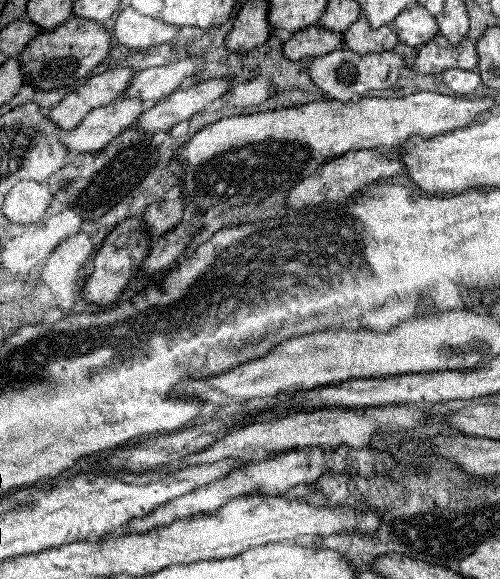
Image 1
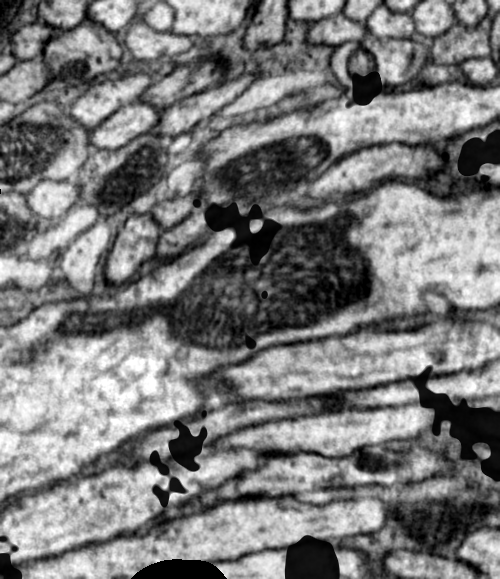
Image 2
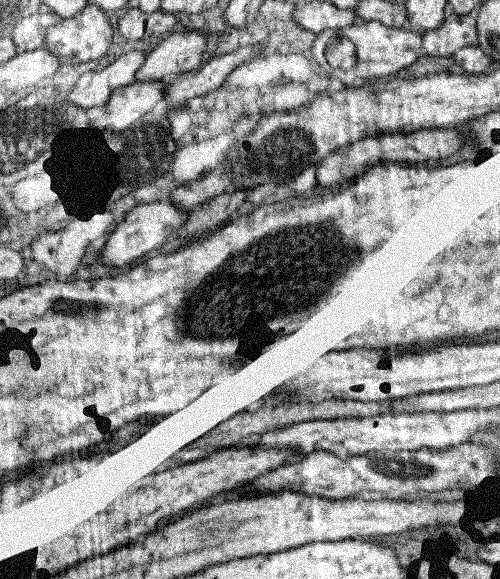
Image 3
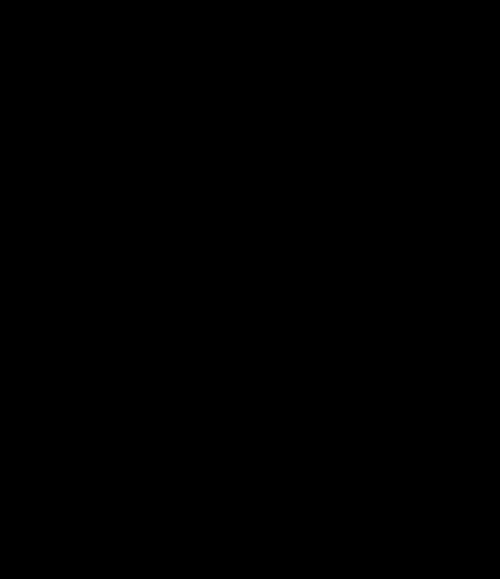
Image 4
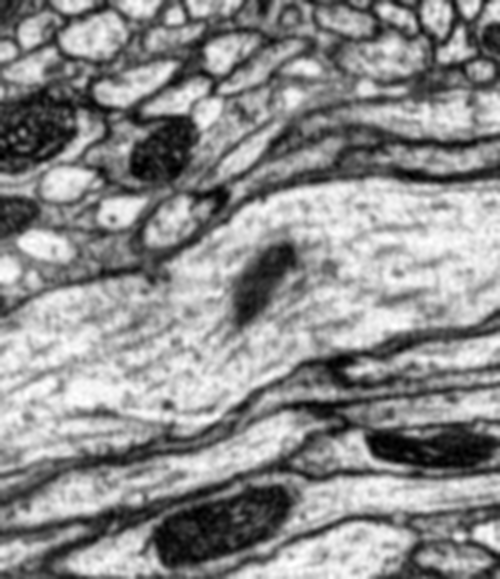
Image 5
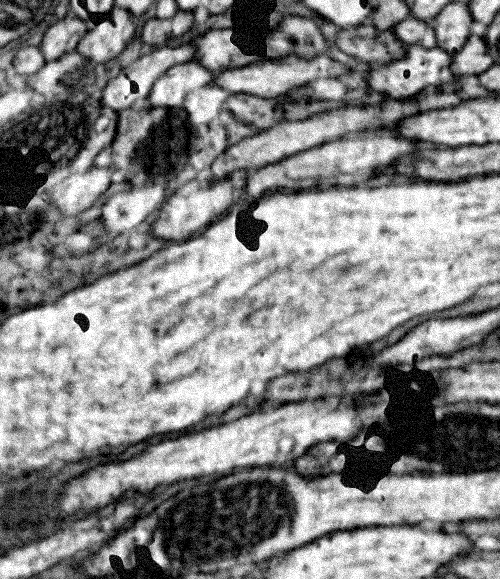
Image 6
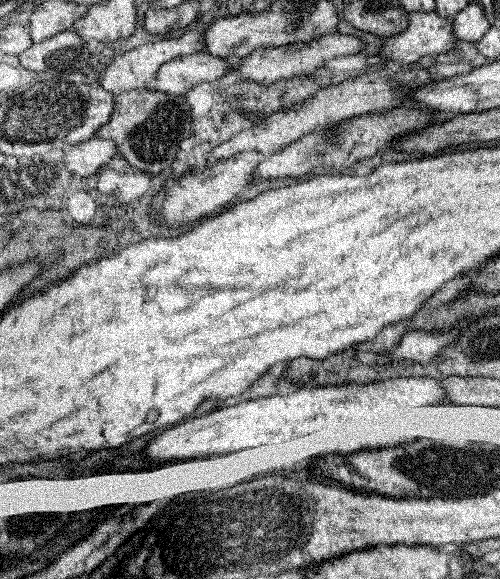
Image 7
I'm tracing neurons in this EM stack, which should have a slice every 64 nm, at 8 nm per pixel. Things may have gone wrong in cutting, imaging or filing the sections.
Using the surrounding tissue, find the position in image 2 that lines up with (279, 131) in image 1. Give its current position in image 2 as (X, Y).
(290, 131)

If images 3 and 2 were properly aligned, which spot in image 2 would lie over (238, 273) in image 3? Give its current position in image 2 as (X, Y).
(226, 277)

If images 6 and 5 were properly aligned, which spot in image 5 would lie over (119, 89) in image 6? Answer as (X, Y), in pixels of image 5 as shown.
(120, 89)

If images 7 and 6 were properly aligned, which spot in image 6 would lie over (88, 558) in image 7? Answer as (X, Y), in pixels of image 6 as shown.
(84, 536)

